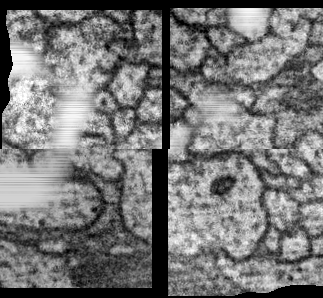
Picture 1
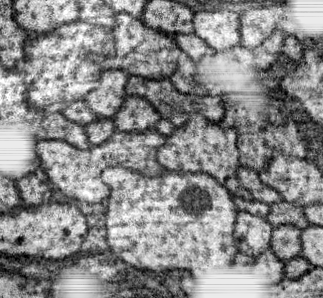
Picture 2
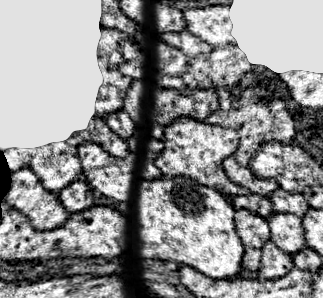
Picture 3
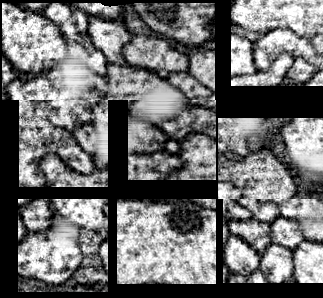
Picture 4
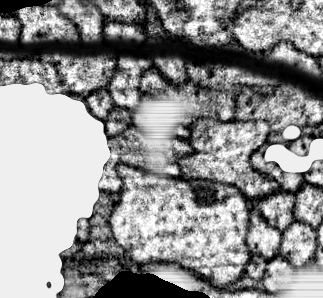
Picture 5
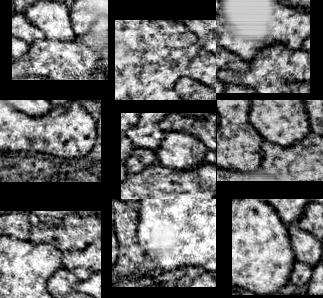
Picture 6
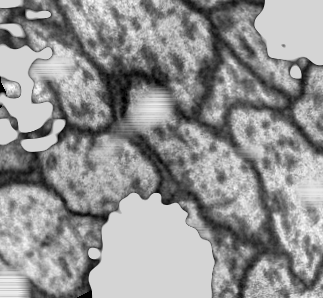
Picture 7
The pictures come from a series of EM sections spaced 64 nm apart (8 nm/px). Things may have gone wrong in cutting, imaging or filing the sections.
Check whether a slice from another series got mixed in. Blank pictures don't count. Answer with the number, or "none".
7

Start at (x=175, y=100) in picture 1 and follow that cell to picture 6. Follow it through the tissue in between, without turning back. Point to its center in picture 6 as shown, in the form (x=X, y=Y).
(x=182, y=150)

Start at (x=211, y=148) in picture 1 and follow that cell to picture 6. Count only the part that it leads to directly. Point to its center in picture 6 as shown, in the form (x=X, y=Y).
(x=21, y=266)

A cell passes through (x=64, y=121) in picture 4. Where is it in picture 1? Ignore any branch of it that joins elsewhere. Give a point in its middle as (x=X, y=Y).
(x=80, y=56)

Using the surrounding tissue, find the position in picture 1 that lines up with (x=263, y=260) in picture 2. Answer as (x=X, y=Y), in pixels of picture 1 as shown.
(x=294, y=240)

